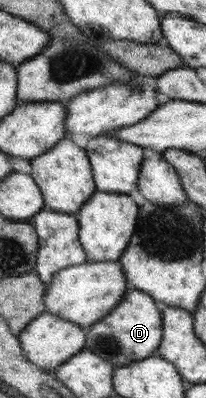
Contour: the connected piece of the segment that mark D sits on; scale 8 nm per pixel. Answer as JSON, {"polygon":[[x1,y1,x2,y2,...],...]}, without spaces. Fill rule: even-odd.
{"polygon":[[127,288,123,300,102,321,86,329,85,348,108,359,115,367,128,366,152,357,162,338,162,315,156,301,142,290]]}

